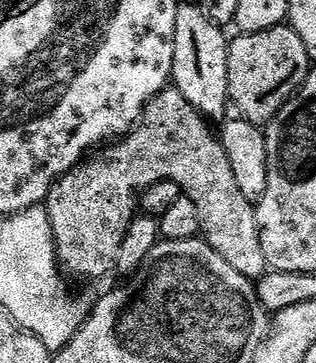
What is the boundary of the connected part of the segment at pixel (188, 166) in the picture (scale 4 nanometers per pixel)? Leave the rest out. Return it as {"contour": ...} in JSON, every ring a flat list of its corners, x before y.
{"contour":[[167,87,150,102,141,115,141,119,133,131,112,141,85,157,67,174,63,174,49,190,44,207,49,215,53,241,57,247,57,262,66,277,74,276,77,280,101,280,117,267,120,246,128,227,139,212,139,201,147,186,155,186,155,182,170,180,179,186,184,196,195,202,199,210,201,236,213,247,234,270,239,270,243,278,258,281,269,268,267,258,263,258,263,246,259,242,257,229,257,210,254,201,243,198,243,190,235,182,235,174,231,171,231,158,227,158,227,150,223,150,220,139,211,129,210,121,179,94,175,87]]}

